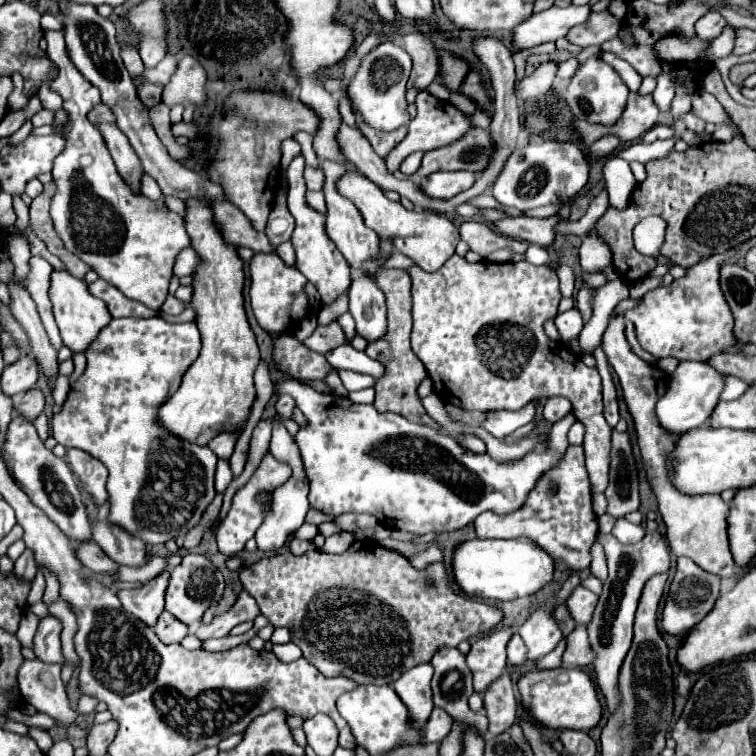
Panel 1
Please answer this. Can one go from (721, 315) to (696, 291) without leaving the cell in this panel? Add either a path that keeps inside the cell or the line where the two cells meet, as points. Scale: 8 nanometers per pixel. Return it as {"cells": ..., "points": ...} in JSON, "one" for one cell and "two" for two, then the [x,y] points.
{"cells":"one","points":[[710,305]]}

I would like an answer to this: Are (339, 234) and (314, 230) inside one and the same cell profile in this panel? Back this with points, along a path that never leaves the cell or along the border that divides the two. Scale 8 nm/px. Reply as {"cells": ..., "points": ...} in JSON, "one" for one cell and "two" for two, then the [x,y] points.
{"cells":"two","points":[[325,214],[327,218],[325,223],[326,232],[330,240],[336,244],[336,248],[344,255],[345,261],[348,261],[353,271]]}

